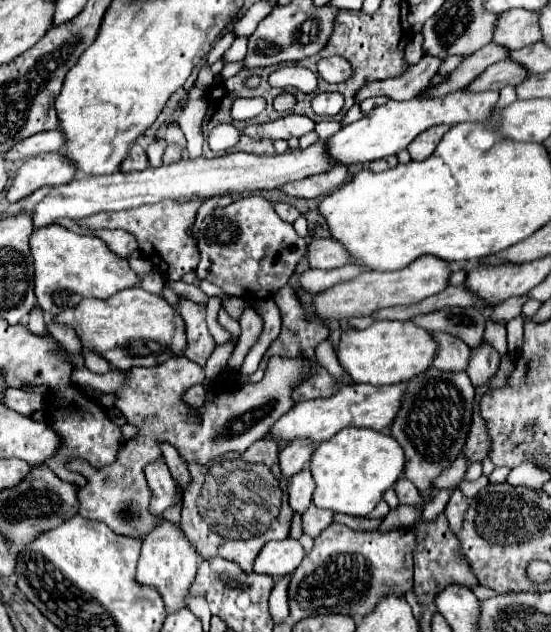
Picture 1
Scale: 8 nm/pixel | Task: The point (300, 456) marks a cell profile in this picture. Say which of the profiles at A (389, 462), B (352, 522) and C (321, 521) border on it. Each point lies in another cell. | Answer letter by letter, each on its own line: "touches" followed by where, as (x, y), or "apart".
A: touches (311, 456)
B: apart
C: apart

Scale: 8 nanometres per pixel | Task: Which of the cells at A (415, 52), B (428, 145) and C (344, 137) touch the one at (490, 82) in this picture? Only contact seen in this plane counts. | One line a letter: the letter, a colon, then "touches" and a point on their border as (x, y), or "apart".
A: apart
B: apart
C: touches (482, 90)

